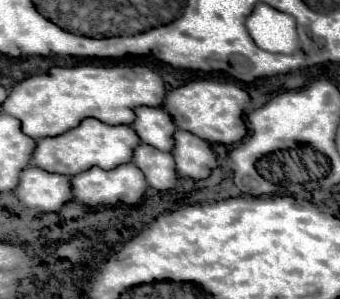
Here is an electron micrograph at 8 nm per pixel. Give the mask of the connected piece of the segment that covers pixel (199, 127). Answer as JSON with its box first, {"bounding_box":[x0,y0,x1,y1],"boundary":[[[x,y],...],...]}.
{"bounding_box":[163,80,249,144],"boundary":[[[197,80],[171,90],[163,100],[163,110],[167,110],[177,128],[203,138],[205,142],[235,144],[245,136],[245,124],[241,120],[241,114],[247,100],[249,94],[231,82]]]}

